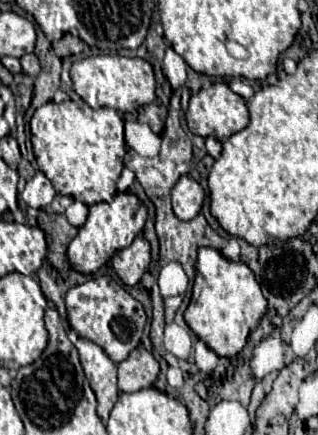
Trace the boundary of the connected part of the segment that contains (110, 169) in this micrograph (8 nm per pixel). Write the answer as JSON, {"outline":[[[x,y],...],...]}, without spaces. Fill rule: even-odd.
{"outline":[[[73,100],[61,104],[47,102],[31,118],[31,142],[39,170],[59,194],[71,196],[87,206],[115,198],[115,184],[123,170],[125,138],[123,118],[113,108],[91,110],[87,104]]]}

